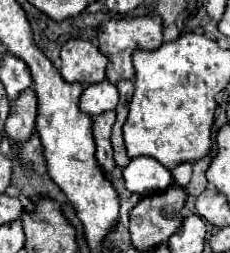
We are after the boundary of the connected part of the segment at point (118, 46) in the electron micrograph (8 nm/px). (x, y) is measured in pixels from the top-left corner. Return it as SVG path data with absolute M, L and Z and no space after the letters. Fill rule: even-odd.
M135 17L135 19L119 19L119 21L109 21L101 27L99 31L99 49L101 53L109 59L107 63L107 79L117 85L119 89L119 105L117 105L117 121L113 125L113 135L111 135L111 143L113 143L113 149L115 149L115 163L117 167L125 167L125 163L129 163L129 157L127 157L127 151L125 151L125 145L123 145L123 133L121 133L121 127L127 119L127 111L129 111L129 101L131 101L131 95L133 95L133 79L135 77L135 71L133 71L133 63L131 63L131 55L133 51L137 49L143 49L143 51L153 51L153 49L159 49L163 45L163 23L159 17Z

